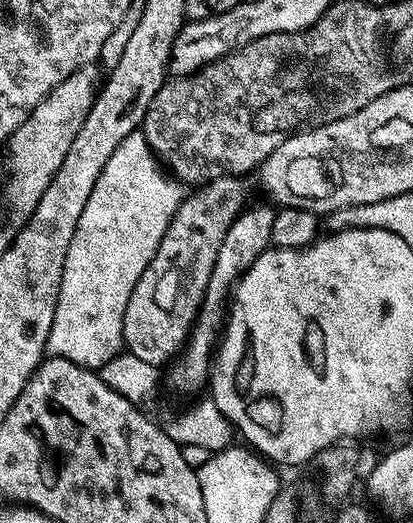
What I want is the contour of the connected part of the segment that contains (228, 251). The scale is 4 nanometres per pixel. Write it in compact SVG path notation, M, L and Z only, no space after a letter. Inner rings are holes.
M250 202L231 221L231 229L223 236L219 244L219 254L215 257L215 269L211 269L211 281L207 281L207 293L201 302L201 311L197 320L193 322L193 329L189 333L189 341L181 348L180 355L168 364L169 383L181 395L193 395L201 386L208 384L211 379L211 364L215 358L218 342L227 318L227 308L231 292L243 272L251 269L260 255L269 250L273 243L273 230L277 211L274 204Z

